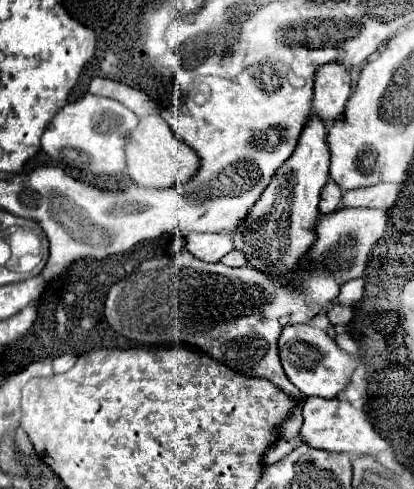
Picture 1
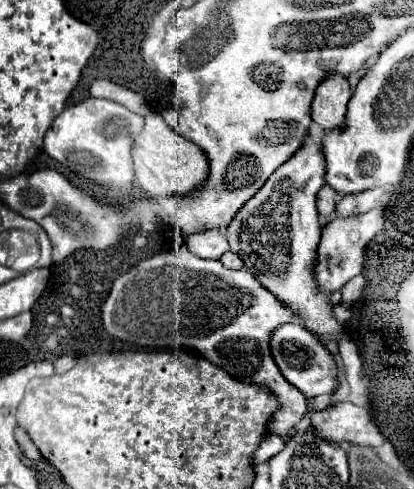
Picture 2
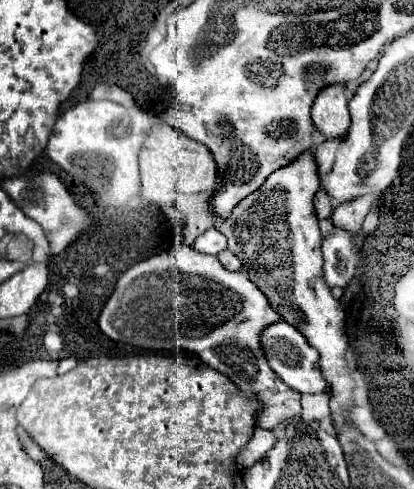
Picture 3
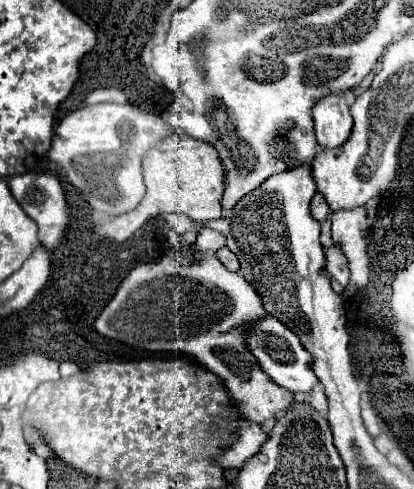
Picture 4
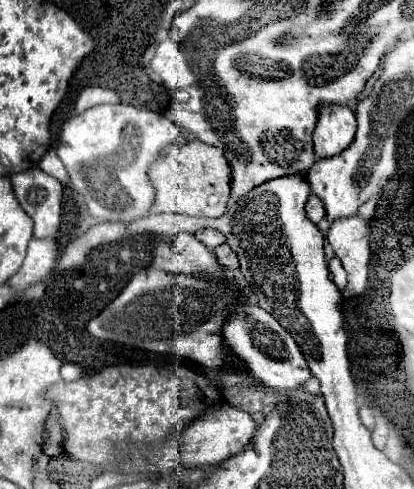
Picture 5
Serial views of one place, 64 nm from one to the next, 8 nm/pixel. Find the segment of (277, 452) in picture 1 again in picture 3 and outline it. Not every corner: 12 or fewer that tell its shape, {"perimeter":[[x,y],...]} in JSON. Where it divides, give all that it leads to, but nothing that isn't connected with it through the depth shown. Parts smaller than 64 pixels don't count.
{"perimeter":[[262,428],[254,430],[236,464],[250,468],[276,444],[276,436]]}

